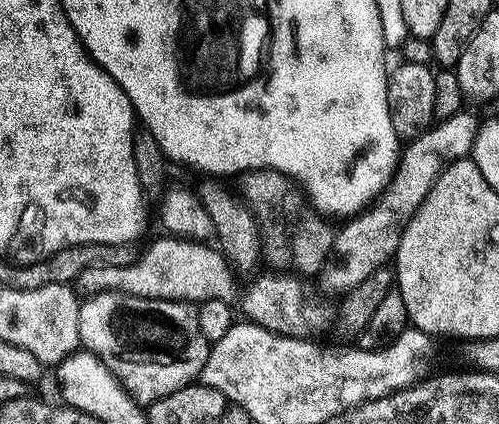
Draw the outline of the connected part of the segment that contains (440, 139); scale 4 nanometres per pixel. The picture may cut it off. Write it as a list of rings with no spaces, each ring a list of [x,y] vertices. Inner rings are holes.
[[[462,109],[449,119],[439,120],[401,150],[400,162],[396,164],[392,180],[369,206],[355,217],[349,218],[345,222],[348,224],[336,231],[334,258],[326,271],[330,290],[340,291],[339,293],[351,291],[362,285],[362,281],[366,281],[366,277],[370,277],[374,269],[385,266],[395,256],[410,217],[414,217],[426,193],[430,193],[434,181],[446,166],[446,160],[471,156],[481,124],[481,120],[476,120],[468,109]],[[440,155],[445,155],[446,158],[443,159]]]

